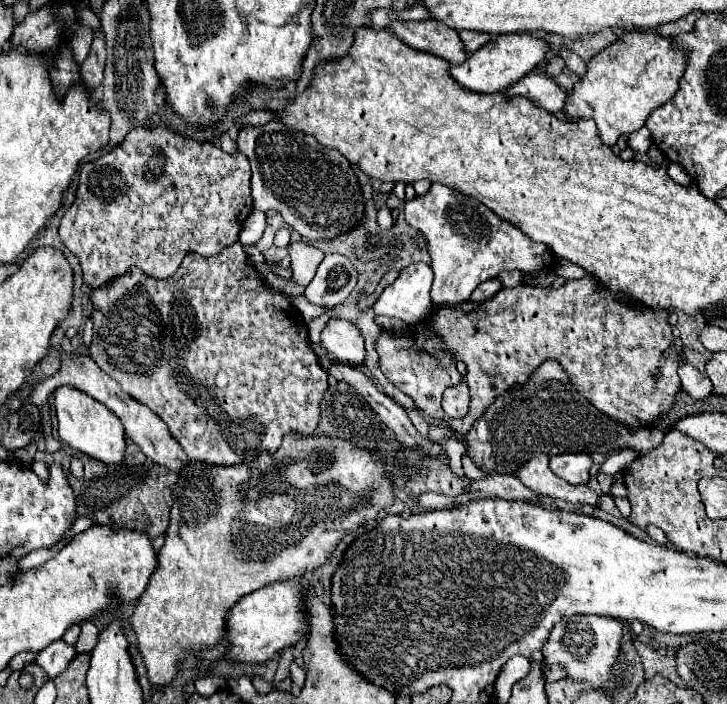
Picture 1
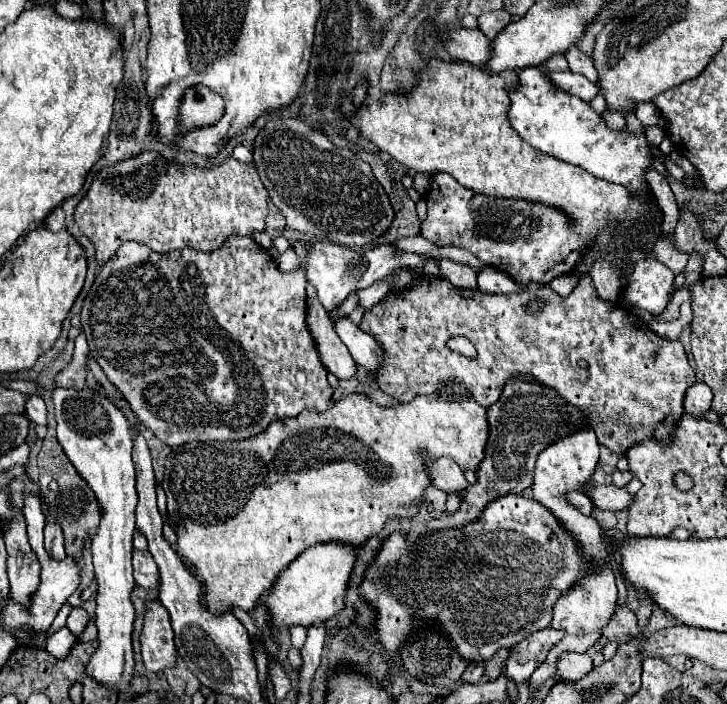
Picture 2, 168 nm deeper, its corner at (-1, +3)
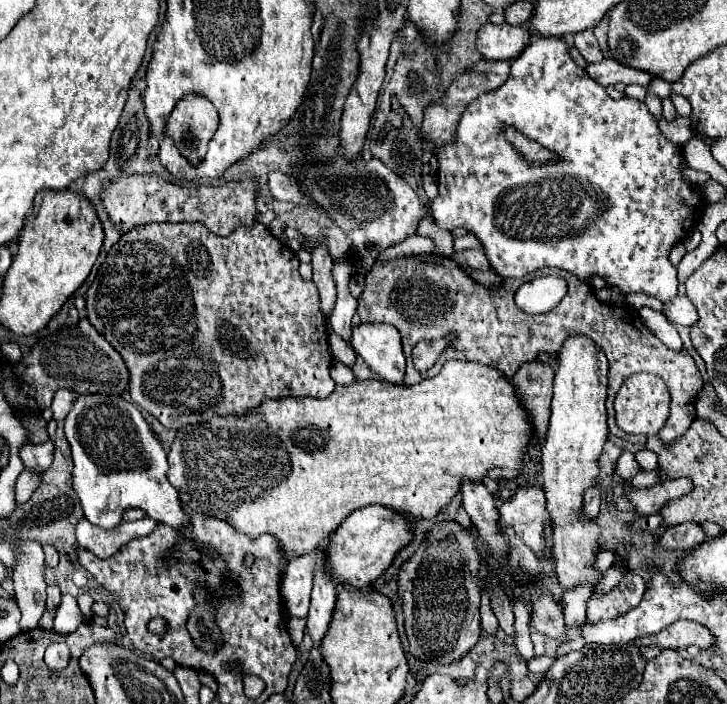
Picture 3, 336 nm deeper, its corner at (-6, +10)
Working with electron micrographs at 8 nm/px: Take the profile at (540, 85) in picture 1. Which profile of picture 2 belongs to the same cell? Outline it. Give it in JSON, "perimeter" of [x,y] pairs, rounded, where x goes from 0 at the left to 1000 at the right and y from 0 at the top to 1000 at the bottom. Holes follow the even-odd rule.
{"perimeter":[[[787,99],[759,102],[759,105],[754,105],[754,108],[757,108],[757,114],[759,114],[768,125],[773,125],[773,128],[779,128],[779,131],[801,139],[801,142],[809,142],[809,145],[825,131],[823,119],[812,116],[806,108],[801,108],[801,105],[795,105],[795,102],[787,102]]]}

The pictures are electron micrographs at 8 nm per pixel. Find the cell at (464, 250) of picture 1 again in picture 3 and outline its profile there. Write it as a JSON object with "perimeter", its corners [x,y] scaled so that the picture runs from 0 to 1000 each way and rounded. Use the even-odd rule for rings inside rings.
{"perimeter":[[[739,55],[730,58],[714,81],[708,81],[706,92],[703,92],[703,107],[700,112],[681,129],[681,132],[670,132],[656,138],[637,161],[634,172],[631,172],[631,183],[626,192],[626,203],[623,206],[612,206],[601,212],[601,226],[604,226],[604,240],[601,240],[601,263],[604,263],[604,277],[593,286],[593,300],[596,300],[596,311],[607,325],[623,328],[623,325],[640,325],[642,331],[653,334],[664,354],[675,379],[689,391],[689,393],[714,393],[719,396],[722,391],[747,382],[747,379],[769,379],[777,382],[783,388],[788,388],[791,393],[807,399],[810,391],[821,388],[827,391],[835,402],[849,405],[854,411],[854,416],[865,419],[865,416],[890,416],[906,428],[926,428],[931,422],[931,379],[920,371],[920,357],[926,351],[926,345],[931,345],[959,314],[961,303],[967,300],[967,291],[959,280],[959,271],[953,268],[950,260],[945,260],[934,240],[942,232],[939,214],[937,209],[931,209],[928,203],[917,200],[912,195],[912,189],[904,180],[904,172],[895,166],[895,161],[890,158],[887,146],[879,146],[873,141],[857,138],[851,143],[840,141],[835,135],[835,129],[821,121],[818,115],[813,115],[813,109],[807,109],[807,104],[794,95],[783,75],[780,75],[783,64],[774,55]],[[689,178],[703,178],[711,186],[717,186],[719,192],[725,192],[728,197],[736,200],[747,200],[747,206],[758,214],[763,214],[774,232],[763,232],[763,234],[725,234],[719,229],[719,223],[714,223],[714,217],[706,214],[706,209],[692,197],[689,189]]]}

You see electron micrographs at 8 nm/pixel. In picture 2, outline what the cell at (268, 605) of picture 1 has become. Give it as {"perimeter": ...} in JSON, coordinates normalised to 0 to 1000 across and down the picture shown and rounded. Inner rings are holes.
{"perimeter":[[[435,773],[410,790],[377,827],[371,844],[363,847],[363,858],[371,869],[371,889],[380,898],[396,895],[404,886],[418,892],[448,884],[473,864],[479,824],[490,798],[490,778],[476,773]]]}

